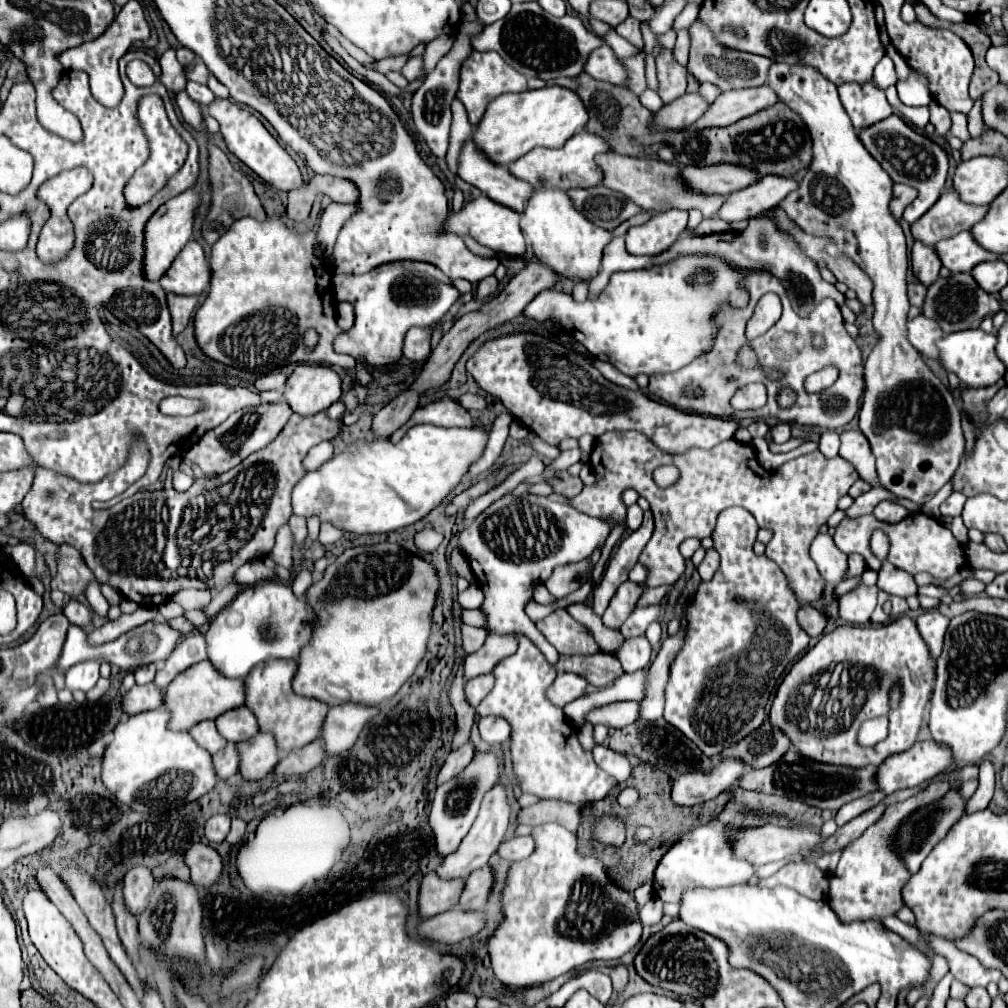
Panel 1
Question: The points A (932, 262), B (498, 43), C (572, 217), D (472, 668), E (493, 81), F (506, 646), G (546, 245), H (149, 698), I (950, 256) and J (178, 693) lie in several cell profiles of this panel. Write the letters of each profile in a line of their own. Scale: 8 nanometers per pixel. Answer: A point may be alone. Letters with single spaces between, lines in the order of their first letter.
A
B
C G
D F
E
H
I
J

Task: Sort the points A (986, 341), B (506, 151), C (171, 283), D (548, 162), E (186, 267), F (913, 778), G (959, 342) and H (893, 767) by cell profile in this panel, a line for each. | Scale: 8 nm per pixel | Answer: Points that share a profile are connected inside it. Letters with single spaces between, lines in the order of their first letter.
A G
B
C E
D
F H

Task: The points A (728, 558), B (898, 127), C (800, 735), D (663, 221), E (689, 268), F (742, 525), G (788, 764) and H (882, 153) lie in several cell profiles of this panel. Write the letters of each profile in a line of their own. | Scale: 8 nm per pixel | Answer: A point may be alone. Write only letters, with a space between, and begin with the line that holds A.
A F
B H
C
D
E
G

